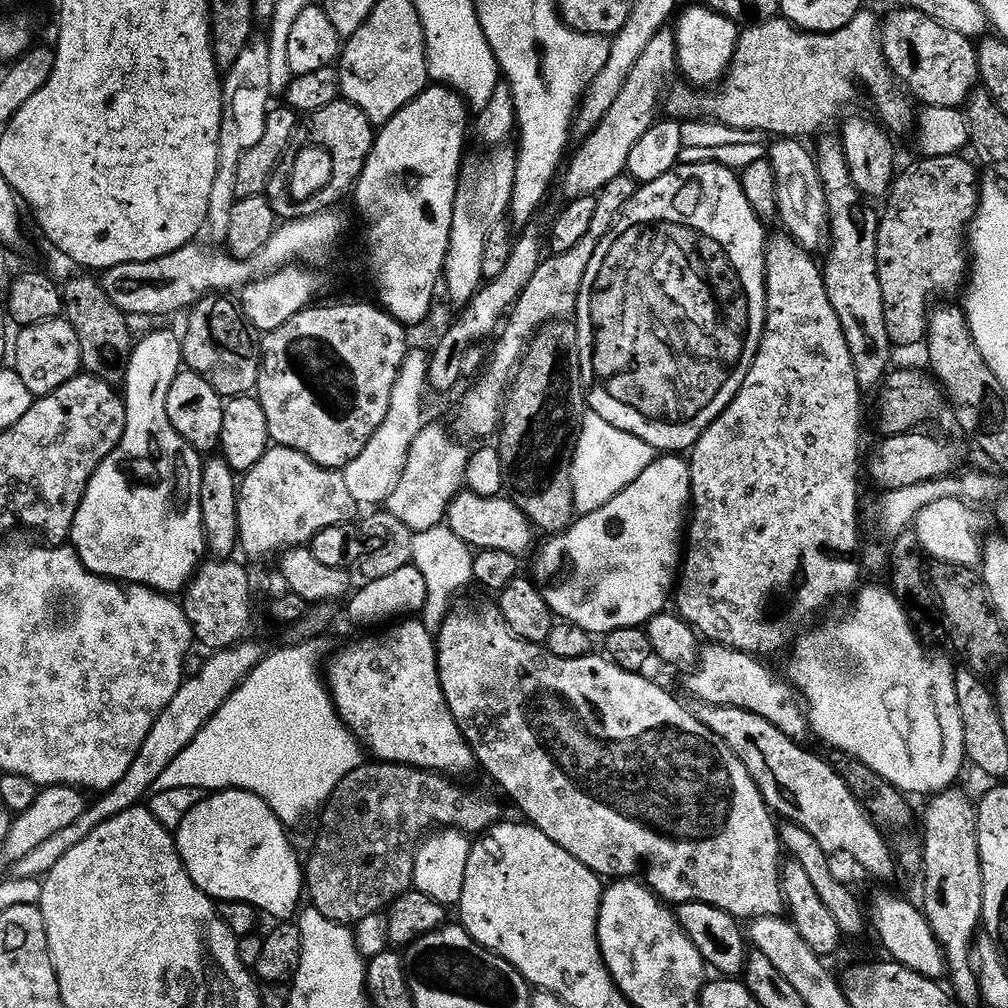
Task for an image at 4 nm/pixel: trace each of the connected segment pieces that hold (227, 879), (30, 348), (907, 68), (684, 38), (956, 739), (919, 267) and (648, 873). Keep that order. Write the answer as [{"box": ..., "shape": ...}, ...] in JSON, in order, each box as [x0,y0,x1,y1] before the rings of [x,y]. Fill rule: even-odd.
[{"box":[175,788,305,918],"shape":[[[222,788],[209,791],[200,802],[187,810],[181,824],[175,828],[176,853],[182,858],[184,869],[190,874],[194,886],[202,889],[213,901],[245,900],[255,904],[261,913],[269,912],[276,918],[288,918],[297,911],[296,903],[305,891],[302,860],[296,857],[288,841],[289,829],[258,798],[258,794],[241,788]]]},{"box":[10,318,81,397],"shape":[[[66,318],[26,324],[17,332],[20,333],[17,336],[15,333],[10,344],[10,364],[15,368],[22,386],[26,386],[33,397],[50,394],[62,386],[62,382],[81,371],[78,334],[74,334],[74,326],[70,326]]]},{"box":[880,8,978,109],"shape":[[[894,8],[885,16],[888,17],[880,20],[880,55],[884,56],[892,75],[903,85],[907,95],[917,96],[924,106],[959,109],[967,100],[968,93],[978,84],[975,43],[969,37],[958,34],[958,30],[950,30],[942,26],[942,22],[913,8]]]},{"box":[675,4,738,86],"shape":[[[692,4],[689,8],[681,7],[675,17],[676,63],[679,75],[685,81],[696,86],[716,86],[723,80],[728,63],[732,60],[738,24],[720,12],[715,12],[713,8],[700,4]]]},{"box":[786,584,966,794],"shape":[[[866,584],[855,589],[854,595],[851,597],[851,600],[853,599],[852,605],[849,606],[848,613],[845,616],[836,616],[833,620],[818,625],[817,628],[809,627],[797,635],[790,648],[792,661],[788,664],[786,679],[796,689],[801,701],[806,705],[809,729],[813,733],[817,732],[826,743],[833,744],[840,751],[840,754],[854,760],[861,760],[866,766],[870,766],[870,770],[874,770],[882,778],[886,778],[886,782],[890,782],[905,794],[913,794],[912,792],[935,794],[941,792],[943,788],[957,783],[956,775],[959,774],[960,767],[966,764],[964,739],[962,738],[962,718],[958,714],[958,698],[954,698],[954,678],[956,677],[954,664],[951,664],[944,656],[928,657],[924,653],[922,646],[924,644],[917,629],[909,620],[908,612],[896,600],[890,587],[879,588],[876,584]]]},{"box":[876,154,980,348],"shape":[[[960,154],[940,157],[921,155],[913,164],[895,173],[883,197],[884,212],[882,208],[876,221],[876,273],[882,290],[889,345],[908,348],[919,340],[921,343],[928,331],[932,296],[947,297],[944,296],[947,292],[965,283],[966,233],[968,223],[976,213],[976,203],[980,201],[980,184],[976,180],[977,165],[971,159],[963,160],[962,157]]]},{"box":[434,600,785,918],"shape":[[[488,600],[453,603],[440,628],[434,633],[434,639],[436,669],[442,694],[450,706],[450,714],[454,714],[466,742],[472,747],[475,763],[484,767],[485,774],[520,807],[520,812],[524,815],[521,817],[542,830],[546,838],[562,846],[562,850],[574,854],[578,862],[585,864],[601,878],[631,877],[635,873],[632,871],[639,866],[641,860],[644,863],[643,879],[647,887],[665,902],[701,900],[720,907],[737,918],[779,916],[785,911],[784,895],[780,889],[782,847],[777,836],[777,821],[765,804],[758,786],[750,778],[744,763],[732,753],[730,746],[718,734],[712,733],[699,721],[691,707],[683,708],[662,685],[647,680],[640,672],[622,670],[603,654],[589,654],[582,658],[558,658],[550,654],[550,650],[543,644],[531,644],[518,638],[506,626],[499,607],[493,601],[492,604]],[[471,628],[472,664],[464,664],[468,660],[468,648],[464,644],[455,644],[455,640],[466,639]]]}]

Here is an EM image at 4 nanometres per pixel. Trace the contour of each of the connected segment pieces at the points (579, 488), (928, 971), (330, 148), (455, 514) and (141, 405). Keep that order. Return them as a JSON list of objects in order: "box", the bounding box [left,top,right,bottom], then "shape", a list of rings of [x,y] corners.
[{"box":[571,410,656,514],"shape":[[[591,410],[585,411],[571,460],[573,509],[582,514],[605,505],[614,494],[633,481],[655,457],[656,450],[636,435],[618,430]]]},{"box":[870,894,945,981],"shape":[[[880,894],[872,900],[870,928],[876,931],[881,946],[888,951],[885,953],[902,966],[934,981],[939,981],[945,975],[944,951],[940,949],[938,938],[934,938],[934,930],[930,930],[930,922],[917,905],[915,908],[910,901],[900,896]]]},{"box":[302,98,374,206],"shape":[[[337,98],[334,102],[326,102],[319,110],[307,113],[302,124],[302,132],[308,135],[309,145],[325,148],[329,152],[333,169],[330,170],[330,178],[327,187],[313,194],[311,203],[316,206],[336,206],[343,196],[347,197],[356,186],[356,179],[362,174],[362,166],[366,166],[366,158],[372,149],[374,139],[374,125],[370,118],[354,102]]]},{"box":[446,490,534,558],"shape":[[[467,490],[457,492],[456,497],[448,504],[446,513],[447,526],[472,550],[489,548],[490,550],[506,550],[517,558],[523,557],[528,547],[531,549],[534,529],[528,519],[518,510],[513,500],[503,495],[480,497]]]},{"box":[70,328,206,594],"shape":[[[160,328],[157,332],[146,333],[141,340],[139,337],[133,343],[132,353],[126,366],[126,374],[122,381],[122,395],[126,410],[122,438],[118,442],[118,446],[114,446],[114,450],[110,450],[110,454],[106,454],[106,458],[102,458],[102,462],[94,470],[94,474],[90,474],[90,478],[86,482],[86,490],[82,494],[82,502],[78,502],[78,510],[74,514],[70,537],[71,547],[75,548],[78,558],[86,566],[86,570],[99,576],[106,576],[109,580],[123,582],[125,585],[141,584],[143,588],[153,588],[155,592],[165,594],[176,594],[183,589],[206,552],[202,534],[202,518],[198,510],[198,486],[200,485],[202,456],[195,448],[190,447],[186,438],[182,438],[182,434],[178,434],[178,430],[174,430],[174,426],[170,426],[170,418],[166,418],[166,390],[170,390],[170,382],[174,382],[174,374],[179,372],[181,367],[180,336],[177,333],[167,332],[166,329]]]}]

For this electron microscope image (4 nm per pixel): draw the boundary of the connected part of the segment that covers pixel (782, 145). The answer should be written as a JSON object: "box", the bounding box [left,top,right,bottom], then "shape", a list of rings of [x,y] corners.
{"box":[766,138,828,254],"shape":[[[776,138],[771,141],[766,159],[774,172],[776,183],[776,214],[783,231],[795,238],[805,252],[816,254],[827,245],[828,211],[822,182],[818,178],[816,157],[807,143],[796,138]]]}

